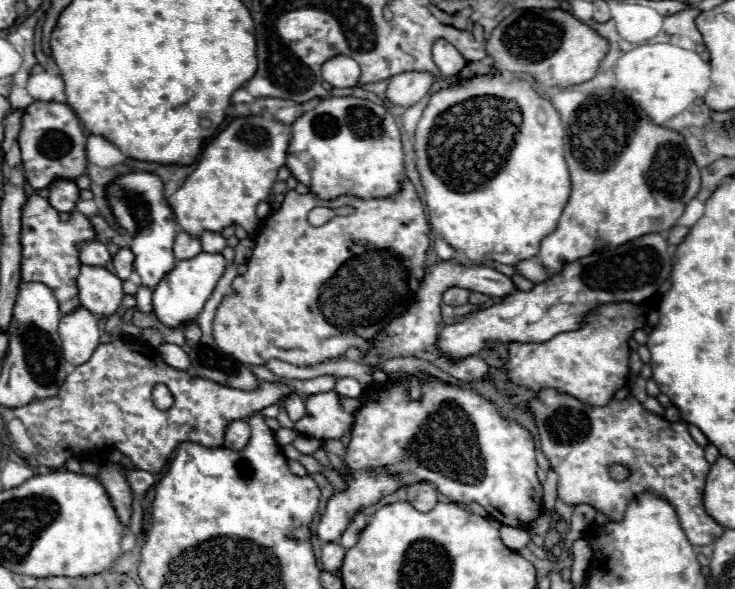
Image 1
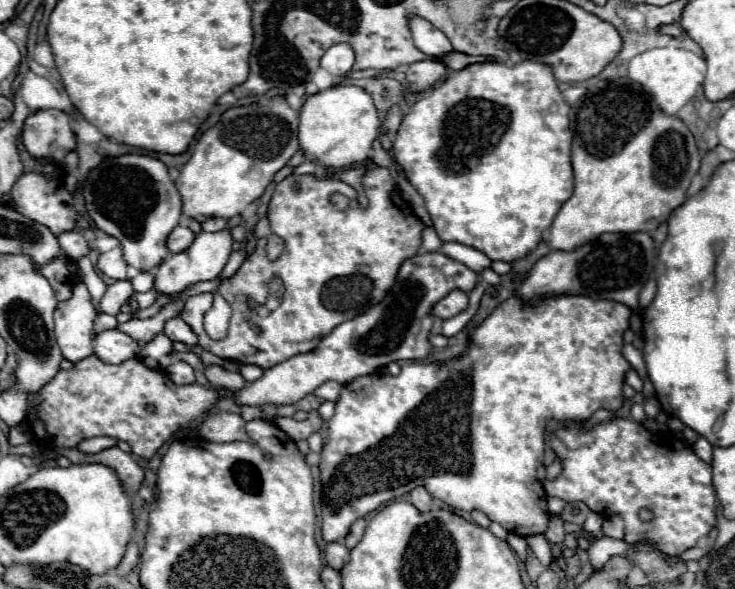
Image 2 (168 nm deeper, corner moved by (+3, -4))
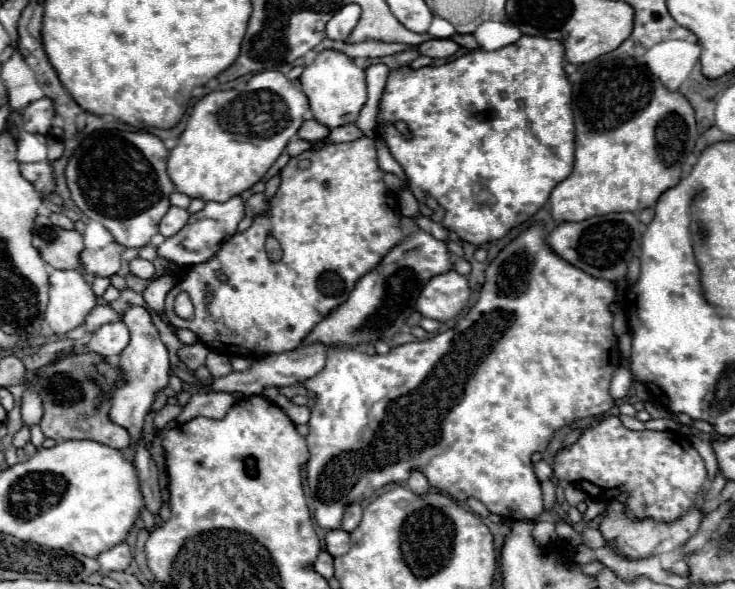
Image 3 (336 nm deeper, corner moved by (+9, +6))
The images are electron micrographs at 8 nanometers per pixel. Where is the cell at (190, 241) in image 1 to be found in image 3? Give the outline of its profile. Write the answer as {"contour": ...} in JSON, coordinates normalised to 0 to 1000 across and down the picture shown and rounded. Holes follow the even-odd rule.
{"contour":[[[233,350],[227,357],[227,363],[222,367],[222,374],[216,377],[216,394],[227,404],[227,401],[235,401],[238,394],[244,394],[254,374],[257,374],[257,357],[254,353],[241,353],[241,350]]]}

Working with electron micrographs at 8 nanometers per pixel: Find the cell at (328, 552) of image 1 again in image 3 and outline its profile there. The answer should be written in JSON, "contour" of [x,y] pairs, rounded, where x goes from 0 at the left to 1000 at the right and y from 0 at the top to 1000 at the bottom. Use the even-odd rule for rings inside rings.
{"contour":[[[448,900],[445,903],[445,913],[442,913],[442,924],[445,924],[445,937],[450,944],[464,944],[475,934],[475,903],[469,900]]]}

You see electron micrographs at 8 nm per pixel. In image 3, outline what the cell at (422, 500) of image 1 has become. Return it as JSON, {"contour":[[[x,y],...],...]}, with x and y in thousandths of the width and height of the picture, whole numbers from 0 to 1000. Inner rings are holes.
{"contour":[[[565,798],[565,801],[559,805],[559,812],[554,815],[554,825],[556,825],[565,839],[578,839],[578,835],[584,832],[584,818],[581,818],[581,812],[578,812],[570,798]]]}

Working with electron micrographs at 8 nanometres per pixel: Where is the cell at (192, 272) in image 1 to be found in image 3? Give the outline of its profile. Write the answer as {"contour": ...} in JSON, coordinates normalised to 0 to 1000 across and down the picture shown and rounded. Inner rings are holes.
{"contour":[[[317,333],[309,343],[282,343],[276,357],[260,363],[257,377],[238,401],[224,404],[224,411],[216,418],[216,435],[244,452],[263,452],[284,441],[306,407],[306,390],[307,406],[321,396],[322,384],[331,370],[331,357],[333,357],[333,343],[328,333]]]}

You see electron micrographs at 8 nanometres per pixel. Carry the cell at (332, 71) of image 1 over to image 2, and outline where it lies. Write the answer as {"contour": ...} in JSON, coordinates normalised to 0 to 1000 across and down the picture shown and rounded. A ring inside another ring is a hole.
{"contour":[[[456,75],[437,98],[437,115],[445,119],[453,132],[467,132],[475,126],[480,105],[483,105],[483,92],[480,92],[478,78],[475,75]]]}

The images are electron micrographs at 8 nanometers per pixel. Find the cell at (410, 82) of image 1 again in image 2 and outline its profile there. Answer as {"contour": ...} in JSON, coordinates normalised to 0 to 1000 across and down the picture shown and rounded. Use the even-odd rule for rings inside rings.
{"contour":[[[578,102],[578,105],[565,105],[554,115],[551,132],[554,143],[565,153],[565,156],[576,156],[584,146],[589,146],[592,139],[597,139],[605,129],[605,112],[600,102]]]}

